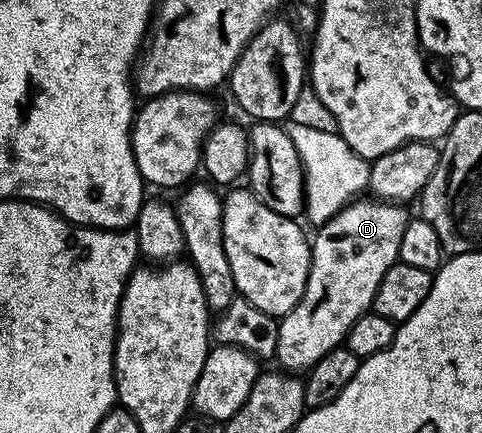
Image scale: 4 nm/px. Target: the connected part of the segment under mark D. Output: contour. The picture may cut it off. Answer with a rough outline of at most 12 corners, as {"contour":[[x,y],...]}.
{"contour":[[357,199],[311,238],[275,360],[341,348],[399,262],[410,214]]}

